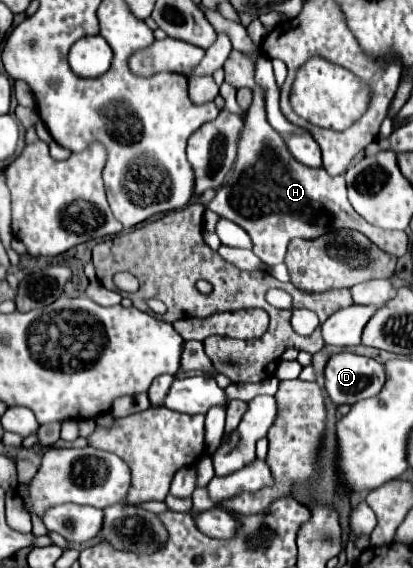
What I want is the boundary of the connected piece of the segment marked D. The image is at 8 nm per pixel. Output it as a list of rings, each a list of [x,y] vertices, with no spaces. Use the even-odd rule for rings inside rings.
[[[349,351],[333,355],[325,367],[325,389],[331,397],[331,401],[337,405],[343,405],[343,403],[353,405],[361,399],[375,397],[383,389],[385,379],[387,379],[385,367],[379,361],[375,361],[371,357],[361,357],[361,355],[349,353]]]

